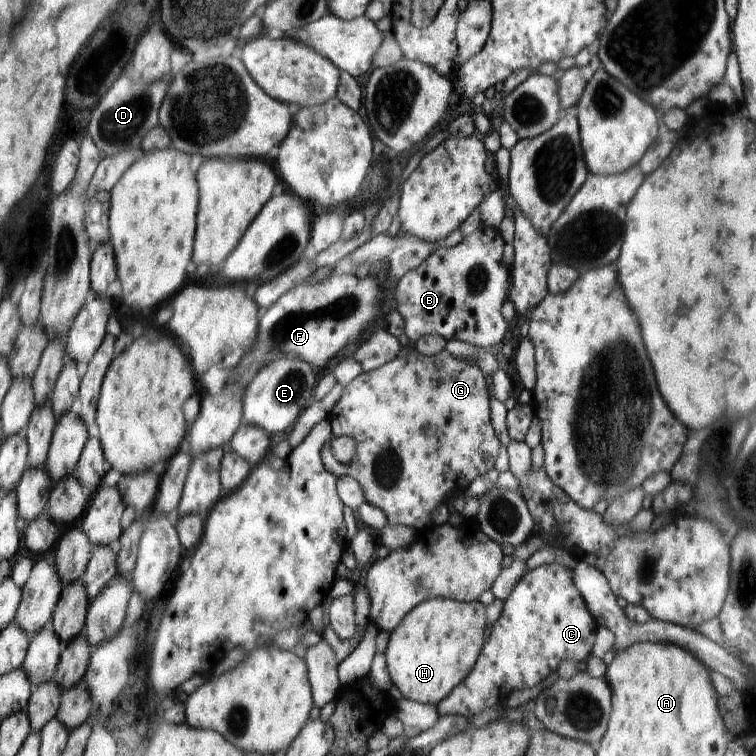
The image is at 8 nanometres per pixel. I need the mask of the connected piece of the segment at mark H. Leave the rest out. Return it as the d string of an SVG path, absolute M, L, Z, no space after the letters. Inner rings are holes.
M435 598L412 609L392 631L384 656L401 698L438 705L462 684L479 661L484 644L484 604Z

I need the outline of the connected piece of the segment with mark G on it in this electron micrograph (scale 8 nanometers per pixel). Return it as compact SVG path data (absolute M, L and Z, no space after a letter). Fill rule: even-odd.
M446 349L435 356L422 355L415 350L406 356L398 355L370 372L362 371L348 386L343 386L340 400L326 419L336 436L356 440L357 455L341 463L333 459L328 451L324 454L324 465L337 477L354 478L362 488L364 500L380 508L390 526L410 526L414 529L426 526L430 512L446 494L464 492L476 476L490 471L500 446L490 422L490 396L482 370L472 360L454 357ZM424 410L434 418L428 432L436 432L438 444L408 444L408 428L420 430L426 424Z

